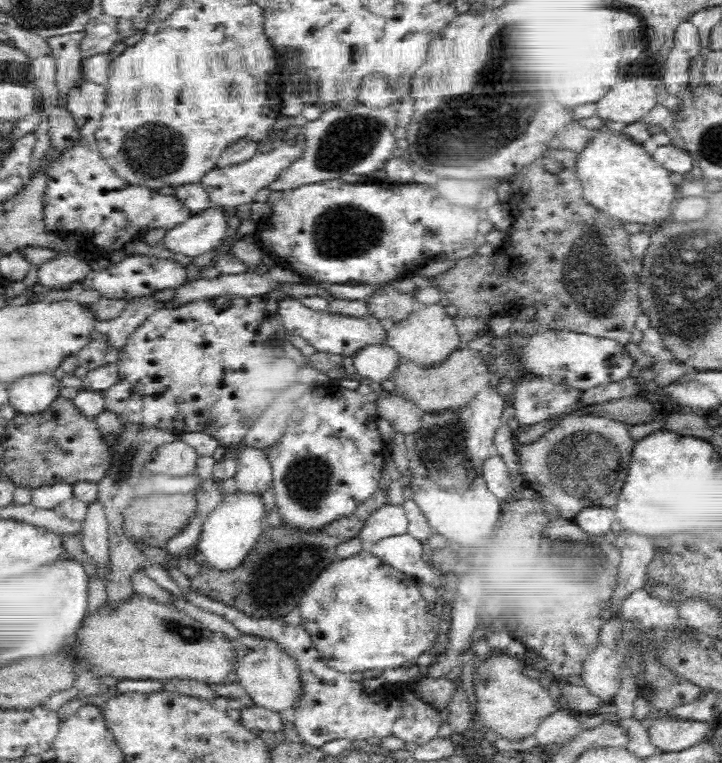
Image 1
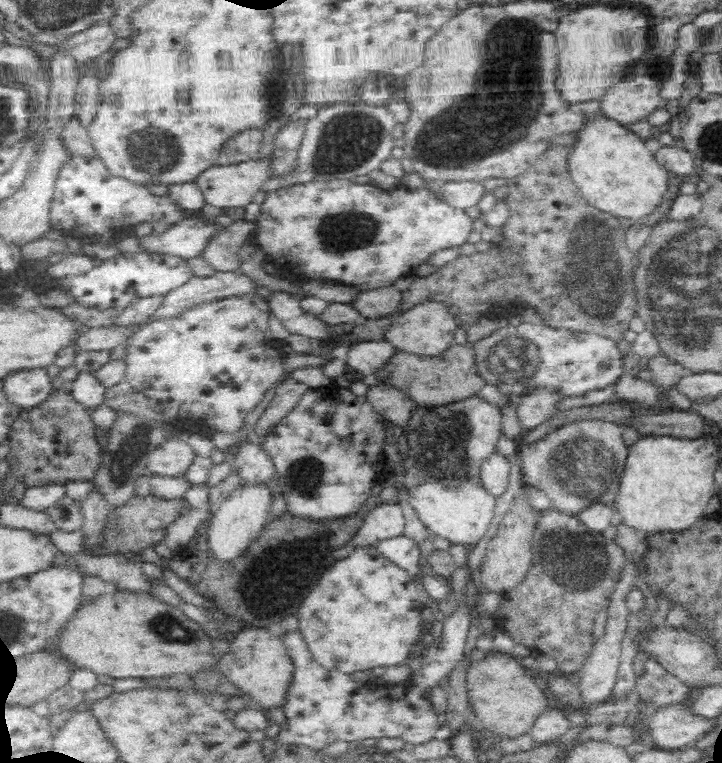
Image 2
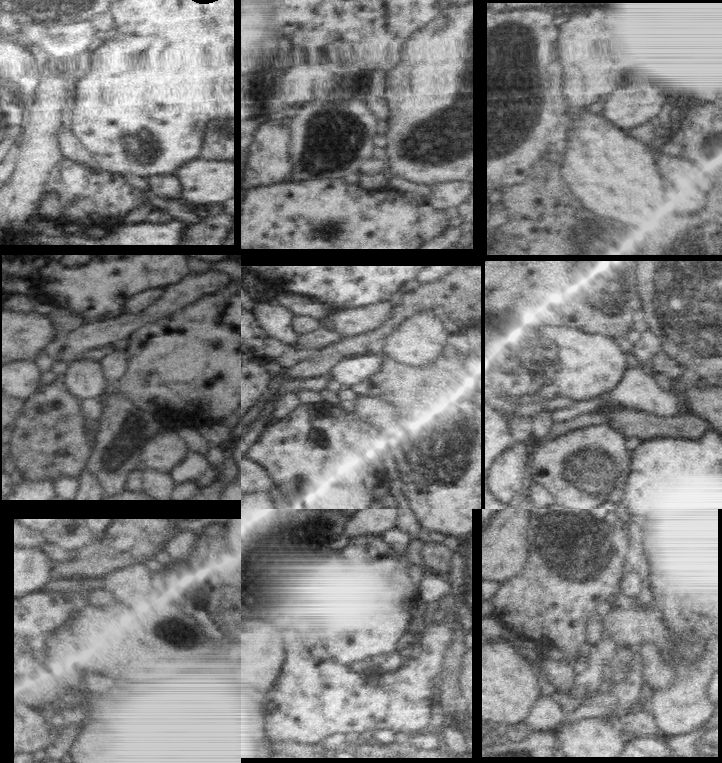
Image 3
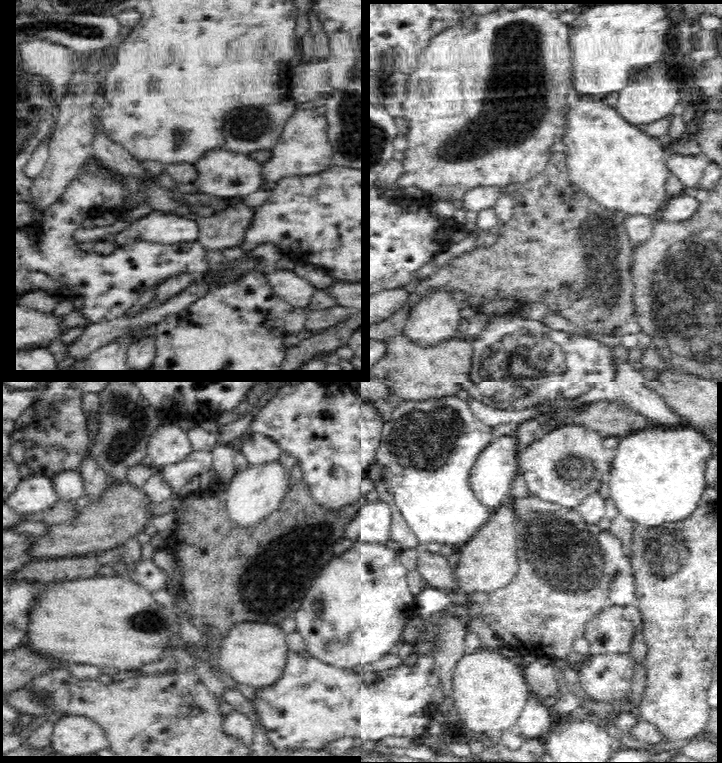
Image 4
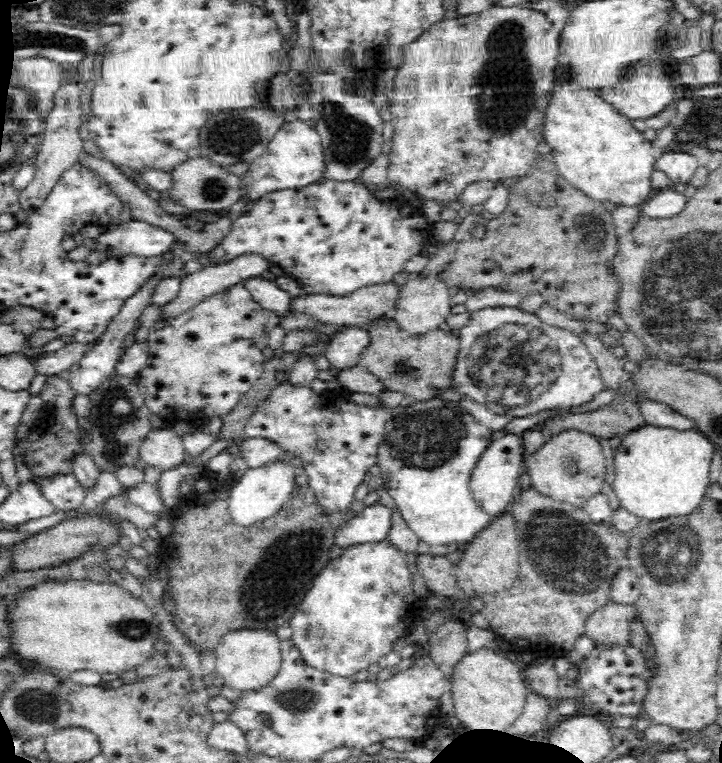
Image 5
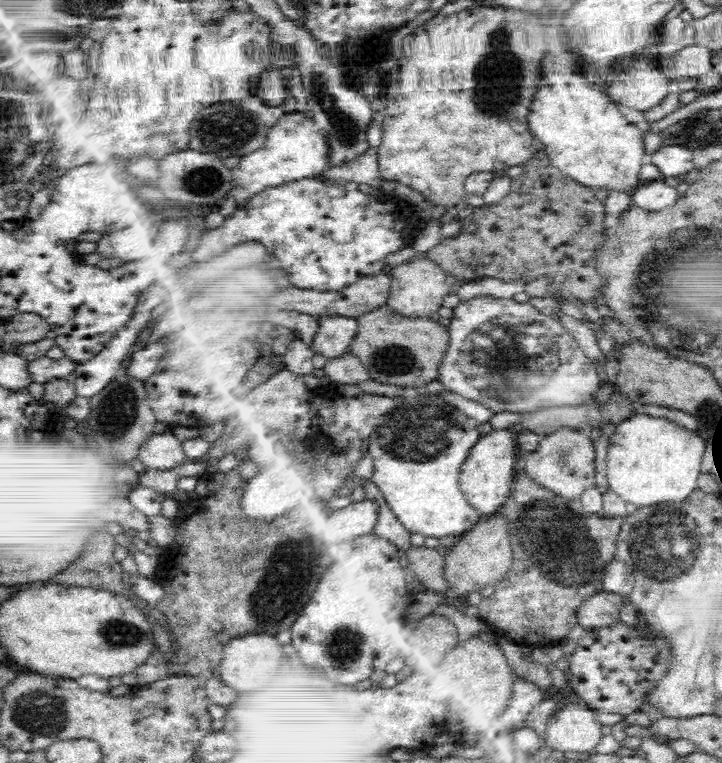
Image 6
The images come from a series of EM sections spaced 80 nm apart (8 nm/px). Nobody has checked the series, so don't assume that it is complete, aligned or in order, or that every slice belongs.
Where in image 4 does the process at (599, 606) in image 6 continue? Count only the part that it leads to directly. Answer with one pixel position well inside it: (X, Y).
(612, 633)

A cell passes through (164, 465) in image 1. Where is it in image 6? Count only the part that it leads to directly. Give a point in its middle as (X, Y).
(163, 452)

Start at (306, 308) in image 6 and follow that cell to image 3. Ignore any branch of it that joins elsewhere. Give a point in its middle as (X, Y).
(352, 322)

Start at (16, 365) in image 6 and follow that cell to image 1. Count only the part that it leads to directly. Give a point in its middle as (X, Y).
(35, 394)

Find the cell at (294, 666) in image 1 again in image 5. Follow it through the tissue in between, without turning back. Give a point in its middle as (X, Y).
(248, 660)

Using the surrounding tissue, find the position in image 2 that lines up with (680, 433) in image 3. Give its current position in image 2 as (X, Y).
(670, 432)

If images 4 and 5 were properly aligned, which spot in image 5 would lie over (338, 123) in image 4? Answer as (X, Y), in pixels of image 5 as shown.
(322, 135)

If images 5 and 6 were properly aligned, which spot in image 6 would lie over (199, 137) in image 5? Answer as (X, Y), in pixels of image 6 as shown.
(194, 130)

